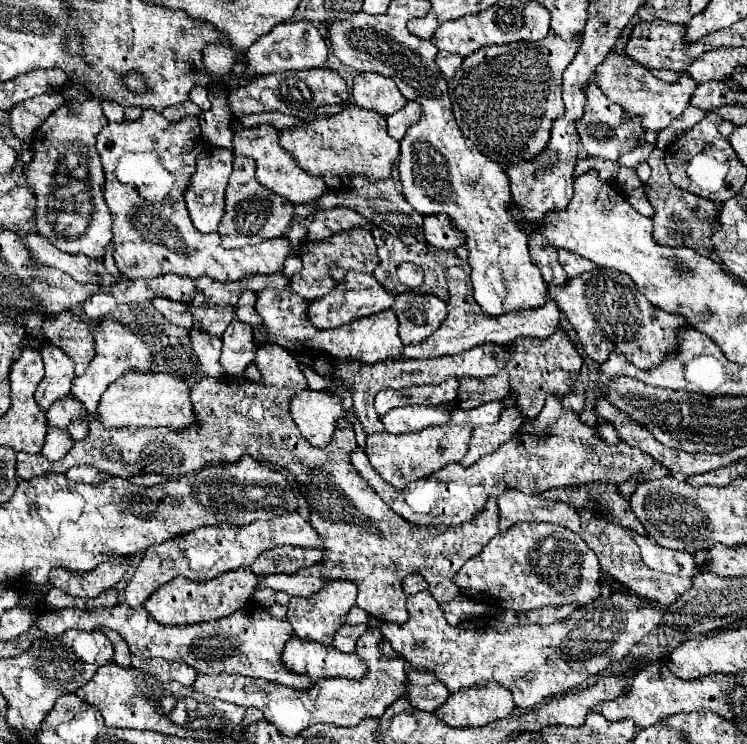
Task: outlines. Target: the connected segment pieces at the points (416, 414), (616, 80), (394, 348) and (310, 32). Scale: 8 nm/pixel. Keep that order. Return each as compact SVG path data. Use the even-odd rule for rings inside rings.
M452 402L440 406L402 406L382 416L382 424L392 434L416 432L428 426L444 426L450 420L452 408Z
M608 54L606 60L598 64L596 84L612 102L618 102L624 108L626 120L640 118L644 132L664 130L672 120L676 120L684 112L684 108L690 106L690 98L696 90L696 84L694 80L690 80L690 76L680 74L678 84L668 84L654 78L648 68L644 68L642 64L634 62L624 54Z
M392 310L360 318L360 358L354 360L364 364L374 364L386 358L398 360L398 352L402 352L402 340Z
M284 22L272 28L266 36L258 38L258 42L252 44L248 50L248 64L246 64L246 74L248 76L258 76L258 74L274 74L274 72L284 72L284 70L310 70L324 66L328 58L328 46L324 36L316 26L310 22Z

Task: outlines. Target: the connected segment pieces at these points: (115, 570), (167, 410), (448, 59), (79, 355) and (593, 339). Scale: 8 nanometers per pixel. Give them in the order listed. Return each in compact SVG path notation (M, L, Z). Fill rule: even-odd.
M123 557L102 562L94 572L86 576L70 576L70 572L62 572L56 568L50 572L48 582L54 588L60 588L62 592L70 596L80 596L80 598L96 598L102 592L114 588L123 578L127 570L127 561Z
M128 372L102 394L100 406L100 422L108 428L122 426L154 426L154 428L172 428L186 430L194 426L196 414L190 404L190 388L179 377L170 374L142 374Z
M438 52L436 54L436 64L440 66L440 70L446 76L446 80L450 80L454 76L456 68L462 64L462 56L450 54L450 52Z
M68 310L46 318L42 322L42 332L50 344L70 356L76 364L76 376L82 376L94 358L94 340L86 322Z
M596 268L568 278L564 286L550 286L550 298L560 304L560 310L578 334L584 354L596 364L604 364L612 352L618 352L624 354L636 368L652 370L660 366L666 356L674 356L678 352L678 330L690 328L682 316L662 312L650 304L638 292L630 276L618 270Z

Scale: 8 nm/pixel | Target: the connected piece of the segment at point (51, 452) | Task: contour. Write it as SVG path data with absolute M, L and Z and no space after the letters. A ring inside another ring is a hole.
M63 430L63 432L63 434L50 433L46 435L41 451L45 458L51 461L59 460L74 446L74 440L72 440L67 430Z

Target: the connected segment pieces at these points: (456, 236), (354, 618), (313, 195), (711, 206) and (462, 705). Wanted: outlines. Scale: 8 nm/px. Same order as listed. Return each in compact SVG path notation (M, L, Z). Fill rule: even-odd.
M446 214L426 216L422 230L424 230L426 242L436 248L442 248L442 250L454 250L454 248L462 246L464 238L466 238L464 232L458 230Z
M352 606L350 612L348 612L348 616L346 616L346 622L348 622L348 624L366 624L368 618L370 618L368 612L362 612L362 608Z
M260 124L260 126L254 126L254 128L236 130L236 134L234 134L234 154L236 156L248 156L248 158L256 160L258 182L264 184L266 188L274 190L276 194L288 198L290 202L304 204L304 202L310 202L310 200L318 200L324 194L326 184L322 182L322 178L314 178L306 170L302 170L296 164L296 160L290 156L290 152L286 152L278 144L278 138L280 138L280 132L270 124Z
M656 148L650 154L648 164L652 168L652 174L650 174L650 180L644 184L644 190L646 190L648 202L654 208L652 222L654 222L656 244L670 246L670 248L686 246L686 248L692 248L694 252L698 252L702 256L710 256L710 238L712 238L712 232L714 232L712 218L714 218L714 214L718 214L720 204L706 202L706 200L678 188L676 184L672 184L670 178L668 178L666 166L664 166L664 152L662 150Z
M480 684L474 688L462 688L450 694L450 700L438 708L436 716L452 726L482 726L494 720L506 718L514 712L514 700L502 684Z

